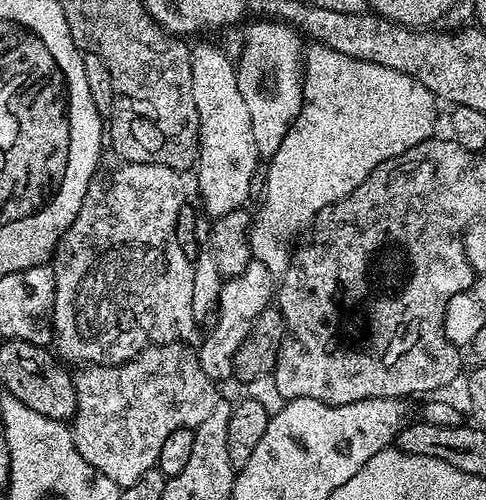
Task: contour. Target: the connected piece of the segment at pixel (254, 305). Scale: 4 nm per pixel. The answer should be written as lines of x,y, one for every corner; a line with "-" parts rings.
253,259
246,271
242,271
242,275
234,275
223,282
214,320
211,322
212,330
205,335
204,342
198,345
202,371
206,371
211,381
223,383
232,377
232,360
238,347
242,347
242,339
250,335
254,319
258,319
258,315
262,315
262,311
269,308
273,301
274,278
272,272
261,261

